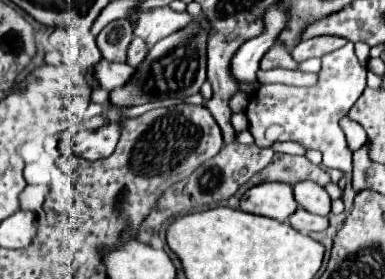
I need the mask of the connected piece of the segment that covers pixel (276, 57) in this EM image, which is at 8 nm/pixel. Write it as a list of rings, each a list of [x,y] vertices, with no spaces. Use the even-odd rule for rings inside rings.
[[[274,44],[262,58],[260,62],[262,70],[270,70],[270,68],[290,68],[296,70],[298,64],[292,60],[292,56],[288,54],[288,50],[284,50],[282,44]]]

